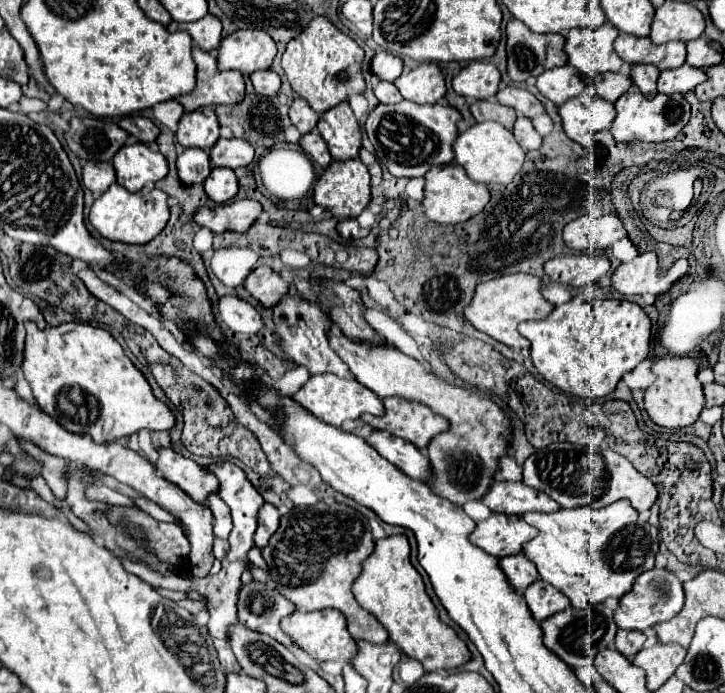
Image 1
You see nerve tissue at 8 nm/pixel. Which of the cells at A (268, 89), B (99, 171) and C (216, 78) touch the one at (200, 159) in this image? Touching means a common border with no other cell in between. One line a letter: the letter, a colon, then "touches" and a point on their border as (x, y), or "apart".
A: apart
B: apart
C: apart

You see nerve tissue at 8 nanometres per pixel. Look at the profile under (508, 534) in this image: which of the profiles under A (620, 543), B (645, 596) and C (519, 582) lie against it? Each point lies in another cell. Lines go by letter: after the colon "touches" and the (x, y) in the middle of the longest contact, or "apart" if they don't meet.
A: touches (531, 526)
B: apart
C: touches (510, 554)

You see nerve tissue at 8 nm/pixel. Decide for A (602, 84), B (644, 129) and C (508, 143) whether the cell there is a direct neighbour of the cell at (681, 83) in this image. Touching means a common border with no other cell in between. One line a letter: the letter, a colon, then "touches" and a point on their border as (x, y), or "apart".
A: apart
B: touches (671, 94)
C: apart

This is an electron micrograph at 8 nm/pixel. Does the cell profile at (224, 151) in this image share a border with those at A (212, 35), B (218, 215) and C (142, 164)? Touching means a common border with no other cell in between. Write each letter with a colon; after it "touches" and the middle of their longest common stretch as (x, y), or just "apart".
A: apart
B: apart
C: apart

